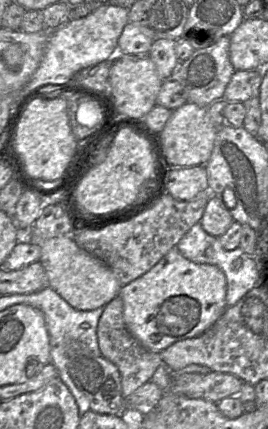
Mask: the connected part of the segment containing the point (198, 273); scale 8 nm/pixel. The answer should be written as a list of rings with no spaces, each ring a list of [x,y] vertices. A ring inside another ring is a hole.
[[[174,246],[148,272],[123,285],[119,295],[124,303],[124,322],[129,331],[146,348],[161,352],[177,341],[196,337],[209,329],[227,307],[226,290],[226,276],[219,267],[194,263]]]

